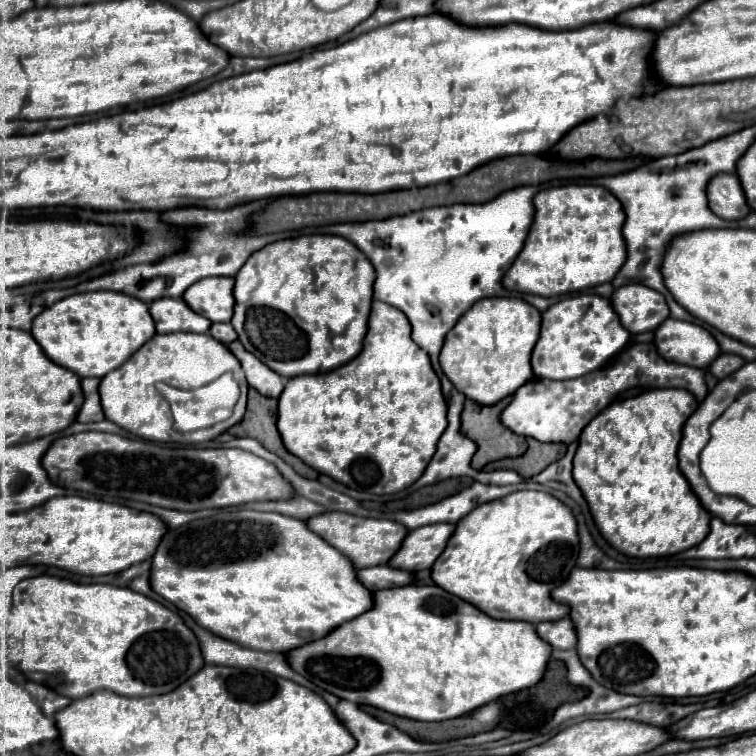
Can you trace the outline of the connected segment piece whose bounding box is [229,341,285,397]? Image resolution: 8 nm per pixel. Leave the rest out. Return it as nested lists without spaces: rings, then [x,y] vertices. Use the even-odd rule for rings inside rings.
[[[233,341],[229,345],[229,349],[239,359],[241,367],[245,371],[245,377],[249,381],[249,387],[255,387],[265,397],[279,397],[281,395],[285,385],[277,373],[273,373],[267,365],[263,365],[257,357],[253,357],[253,353],[249,353],[239,341]]]

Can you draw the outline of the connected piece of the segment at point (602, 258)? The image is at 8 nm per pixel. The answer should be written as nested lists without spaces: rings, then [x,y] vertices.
[[[595,185],[551,187],[539,191],[533,197],[533,205],[535,205],[535,217],[533,217],[533,225],[529,227],[525,245],[517,255],[517,259],[513,261],[513,265],[503,275],[503,287],[507,291],[531,293],[541,297],[559,297],[601,283],[609,283],[615,277],[615,273],[621,269],[627,257],[625,241],[621,235],[625,215],[621,211],[621,203],[605,187],[595,187]]]

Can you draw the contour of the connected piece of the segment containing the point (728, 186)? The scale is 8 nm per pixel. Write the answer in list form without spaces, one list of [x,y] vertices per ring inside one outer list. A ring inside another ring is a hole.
[[[717,173],[707,183],[709,209],[723,219],[741,219],[749,213],[743,189],[735,173]]]

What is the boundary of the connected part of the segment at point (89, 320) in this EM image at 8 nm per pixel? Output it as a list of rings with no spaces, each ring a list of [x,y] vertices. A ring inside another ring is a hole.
[[[93,291],[69,295],[39,313],[33,319],[31,335],[57,365],[79,377],[105,377],[155,335],[155,325],[143,301],[123,293]]]

